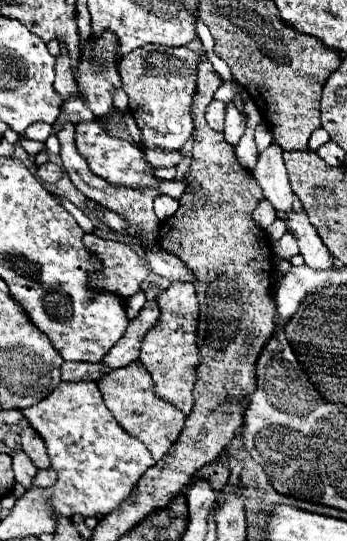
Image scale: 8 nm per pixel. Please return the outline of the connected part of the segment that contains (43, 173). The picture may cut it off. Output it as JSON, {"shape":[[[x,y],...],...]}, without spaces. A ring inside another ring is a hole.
{"shape":[[[52,162],[42,164],[42,166],[38,166],[38,178],[42,182],[54,184],[54,182],[58,182],[62,178],[62,168],[58,164],[52,164]]]}

